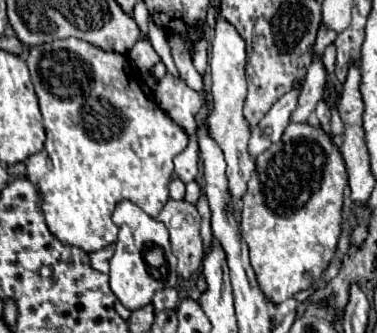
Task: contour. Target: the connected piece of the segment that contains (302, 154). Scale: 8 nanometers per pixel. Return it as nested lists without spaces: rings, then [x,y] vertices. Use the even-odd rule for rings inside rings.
[[[308,123],[288,125],[280,143],[274,143],[268,151],[256,157],[254,177],[248,181],[248,191],[242,199],[240,225],[242,239],[250,249],[250,265],[256,273],[258,285],[274,305],[306,291],[328,267],[340,237],[346,183],[346,165],[340,151],[334,149],[328,135],[320,127],[312,127]]]

